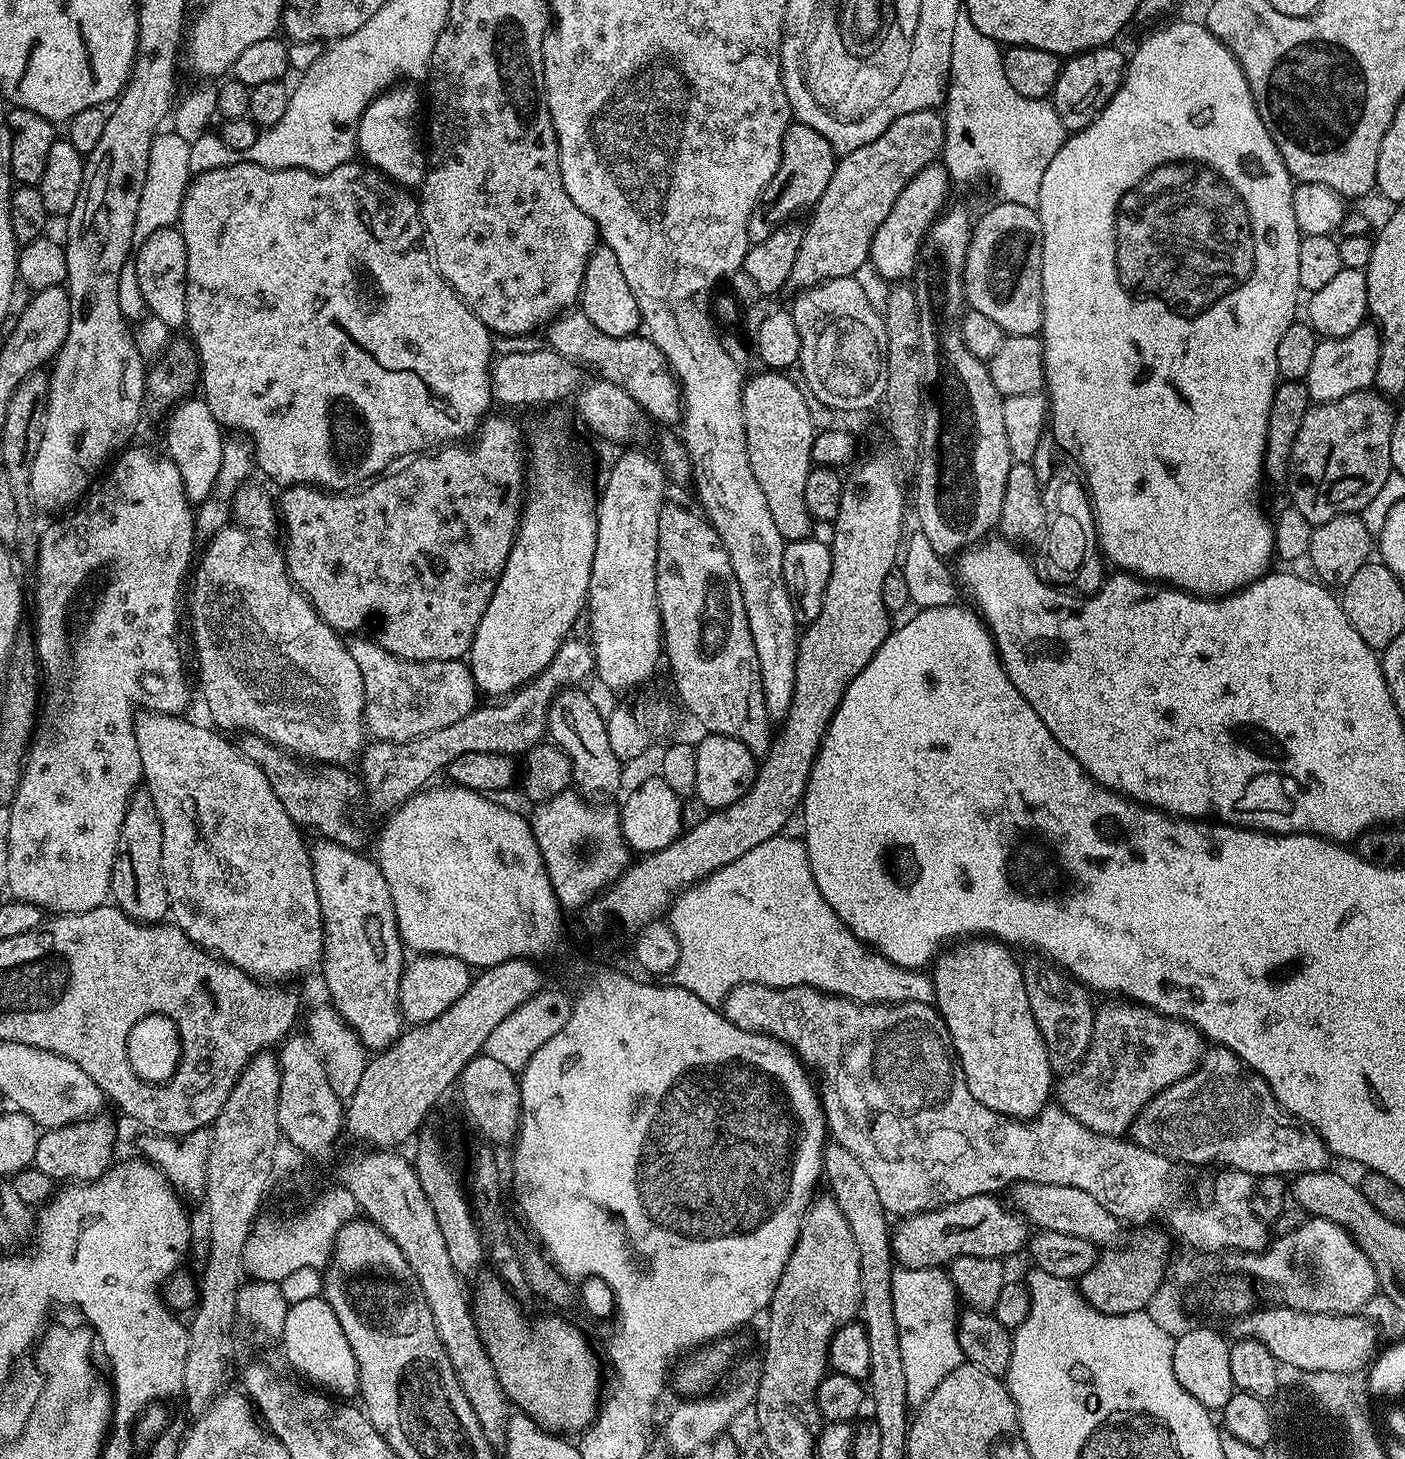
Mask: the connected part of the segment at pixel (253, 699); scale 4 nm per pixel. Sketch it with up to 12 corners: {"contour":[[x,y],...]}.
{"contour":[[229,526],[194,568],[211,723],[304,762],[366,744],[362,670]]}

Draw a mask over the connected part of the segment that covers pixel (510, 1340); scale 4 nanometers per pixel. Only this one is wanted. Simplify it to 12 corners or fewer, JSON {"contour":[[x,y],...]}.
{"contour":[[507,1284],[476,1288],[475,1323],[507,1403],[580,1434],[602,1400],[588,1340],[531,1324]]}

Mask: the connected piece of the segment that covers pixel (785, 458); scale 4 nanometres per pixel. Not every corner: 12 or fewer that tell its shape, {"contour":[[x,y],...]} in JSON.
{"contour":[[783,371],[742,394],[750,470],[785,541],[814,527],[809,397]]}

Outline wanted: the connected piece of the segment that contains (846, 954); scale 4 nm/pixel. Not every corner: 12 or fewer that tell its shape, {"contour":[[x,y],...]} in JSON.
{"contour":[[781,834],[670,905],[670,980],[932,1004],[834,914]]}

